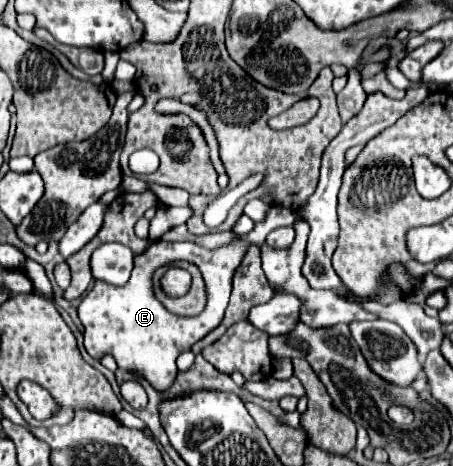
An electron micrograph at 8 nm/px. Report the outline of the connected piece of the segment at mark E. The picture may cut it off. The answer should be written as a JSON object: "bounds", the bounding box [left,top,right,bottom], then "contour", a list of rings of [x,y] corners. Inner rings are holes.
{"bounds":[78,205,296,393],"contour":[[[272,205],[268,209],[266,221],[256,223],[254,229],[248,235],[242,235],[238,241],[214,251],[202,249],[190,241],[184,241],[184,243],[154,241],[144,253],[136,255],[134,271],[126,285],[116,287],[106,281],[96,281],[94,287],[82,297],[82,303],[78,305],[78,317],[84,325],[86,351],[98,361],[104,355],[112,355],[122,371],[128,371],[138,379],[146,379],[156,391],[164,393],[166,389],[172,387],[178,375],[178,369],[176,369],[178,355],[184,351],[190,351],[190,347],[196,341],[204,339],[224,319],[224,311],[228,307],[228,297],[232,289],[232,273],[236,271],[236,265],[240,265],[244,257],[244,249],[248,249],[250,243],[262,245],[270,231],[284,225],[292,225],[294,219],[296,219],[296,213],[292,209]],[[174,261],[190,261],[202,273],[202,279],[206,285],[206,307],[200,315],[194,315],[194,317],[174,315],[154,295],[152,273],[158,267],[170,265]]]}

